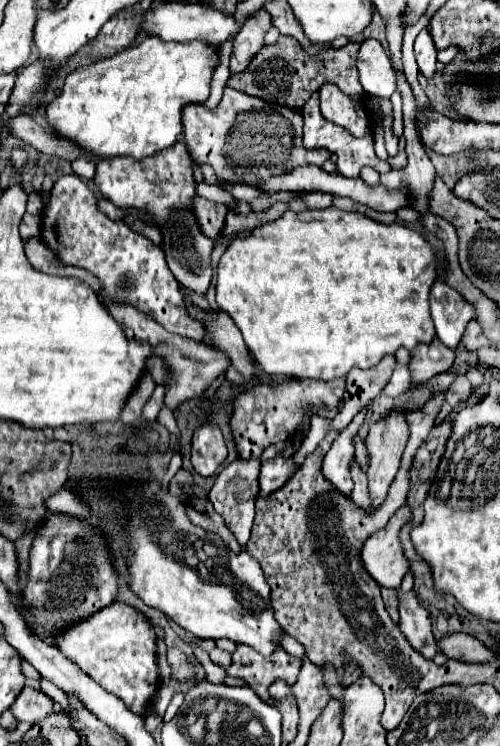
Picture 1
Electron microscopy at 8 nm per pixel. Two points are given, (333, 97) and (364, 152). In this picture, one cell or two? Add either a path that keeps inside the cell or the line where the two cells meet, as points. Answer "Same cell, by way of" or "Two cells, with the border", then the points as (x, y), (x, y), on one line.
Two cells, with the border (318, 92), (320, 112), (326, 120), (345, 128), (355, 137), (362, 137), (371, 132)

